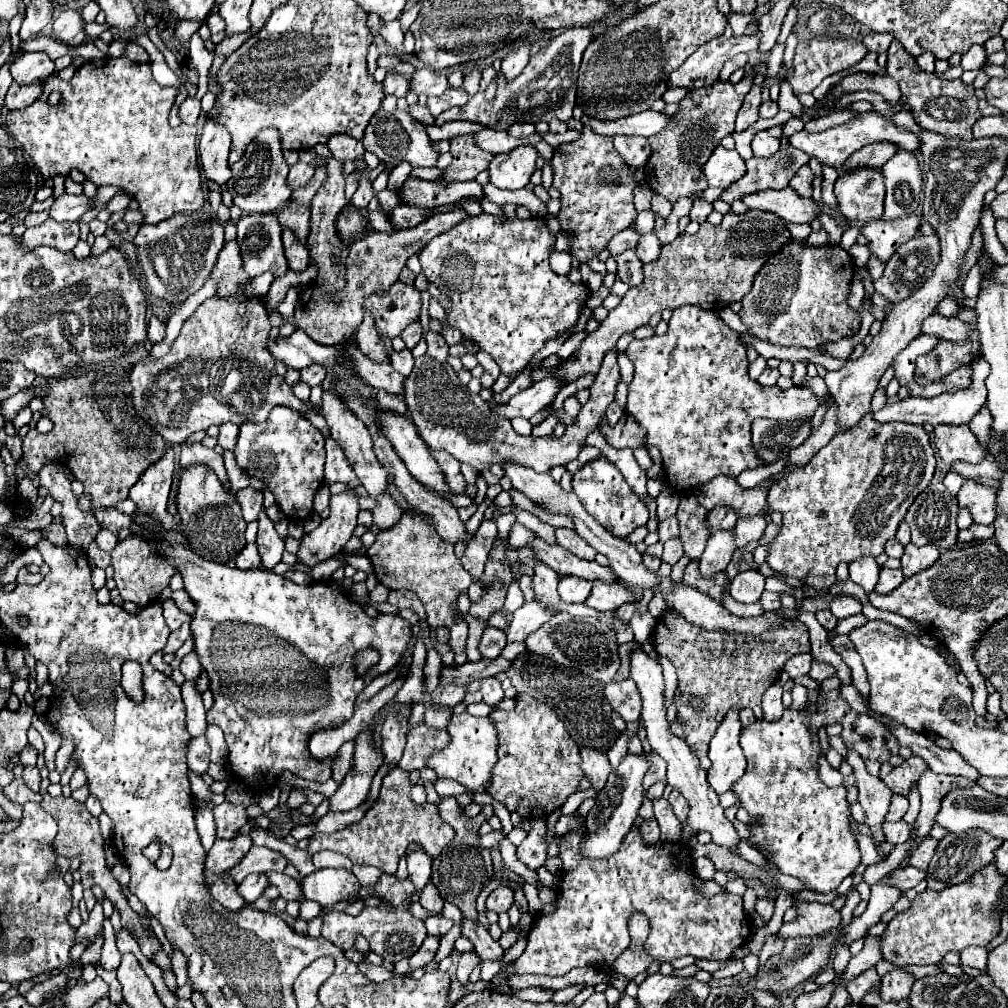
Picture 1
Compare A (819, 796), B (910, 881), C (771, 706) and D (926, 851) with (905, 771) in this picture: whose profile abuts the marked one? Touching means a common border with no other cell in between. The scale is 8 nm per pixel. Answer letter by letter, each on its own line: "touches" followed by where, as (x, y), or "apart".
A: apart
B: apart
C: apart
D: apart

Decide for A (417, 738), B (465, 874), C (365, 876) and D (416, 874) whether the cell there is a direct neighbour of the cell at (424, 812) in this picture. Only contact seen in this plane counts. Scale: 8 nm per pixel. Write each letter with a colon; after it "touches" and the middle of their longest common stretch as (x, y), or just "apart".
A: touches (402, 768)
B: touches (450, 826)
C: touches (370, 865)
D: touches (426, 852)

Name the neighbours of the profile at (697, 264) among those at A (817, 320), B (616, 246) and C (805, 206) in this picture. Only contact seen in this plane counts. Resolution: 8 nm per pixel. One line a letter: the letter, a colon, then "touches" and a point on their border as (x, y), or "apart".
A: touches (761, 267)
B: apart
C: touches (768, 212)

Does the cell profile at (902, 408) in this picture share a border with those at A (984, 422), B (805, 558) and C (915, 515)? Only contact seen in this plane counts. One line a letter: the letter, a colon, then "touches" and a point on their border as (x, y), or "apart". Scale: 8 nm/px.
A: touches (975, 414)
B: touches (894, 420)
C: apart

